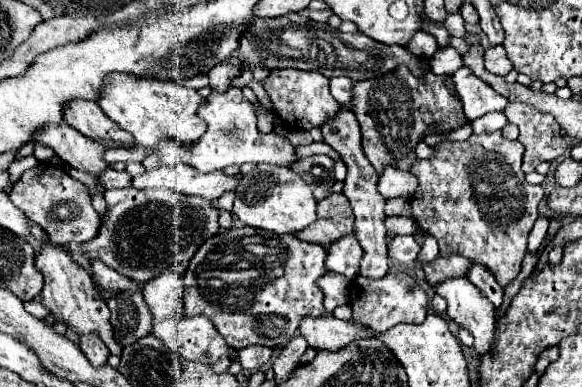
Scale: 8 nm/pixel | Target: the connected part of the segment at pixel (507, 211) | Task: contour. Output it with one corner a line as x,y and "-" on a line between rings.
494,131
494,133
472,135
472,137
468,137
466,141
440,141
440,143
434,145
434,155
432,155
432,157
428,157
426,161
414,161
412,167
410,167
410,173
416,175
416,177
418,177
418,183
420,183
418,189
416,189
416,193
410,197
412,219
414,219
426,233
430,233
430,235
436,237
436,241
438,241
438,245
440,245
440,255
444,255
444,257
446,257
446,255
462,255
462,257
470,259
472,263
476,263
476,265
484,265
484,267
496,277
496,281
498,281
502,287
506,287
508,283
512,283
512,281
518,277
520,269
522,269
522,257
524,257
526,247
528,247
528,233
530,233
534,221
538,219
538,203
544,199
544,189
542,189
540,185
530,185
530,183
524,179
524,175
522,175
522,169
520,169
520,165
522,165
522,151
524,151
524,147
522,147
520,141
508,141
508,139
502,137
502,131

